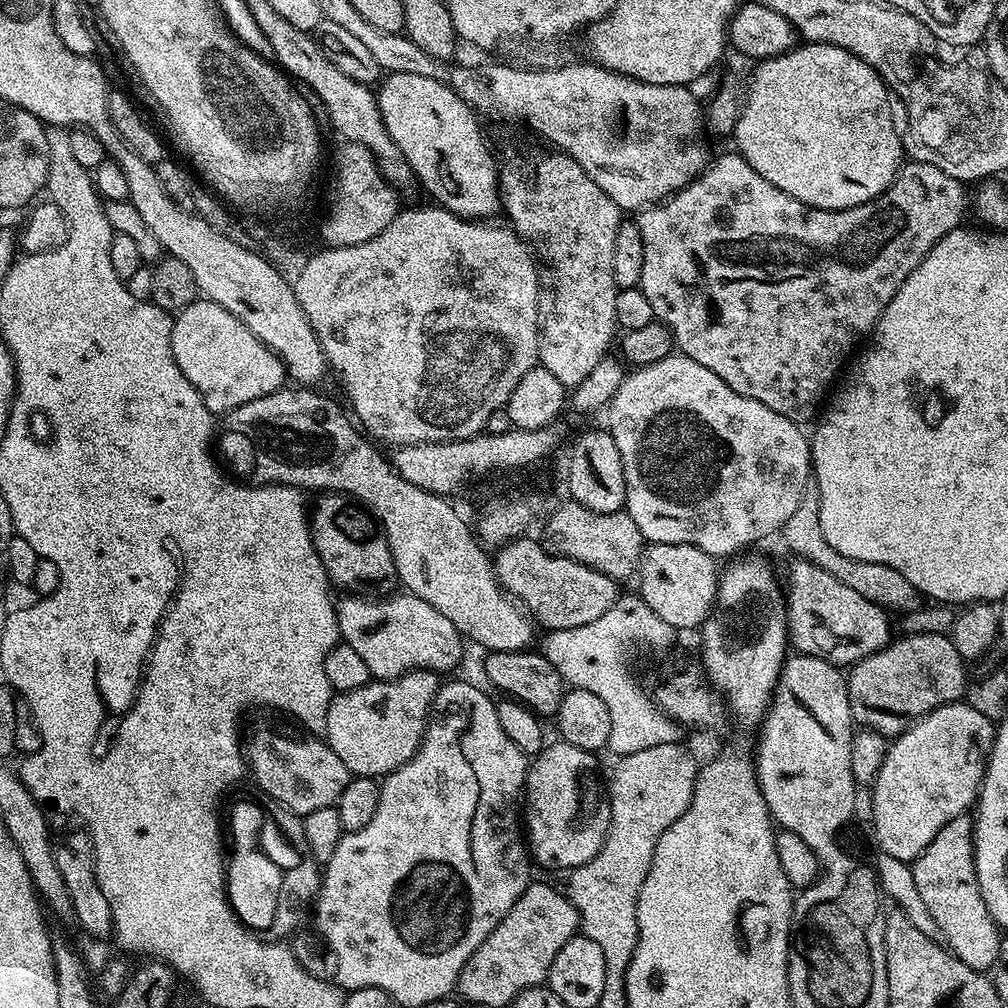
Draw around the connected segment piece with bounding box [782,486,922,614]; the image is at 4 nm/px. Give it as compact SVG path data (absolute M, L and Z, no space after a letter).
M809 486L804 489L804 497L802 502L798 502L798 510L794 510L794 514L790 514L790 518L783 526L783 536L784 544L792 551L793 557L814 562L814 566L822 566L822 570L826 570L826 574L834 574L834 578L838 578L838 582L850 586L850 590L862 594L862 598L879 604L881 608L891 610L893 613L896 611L896 614L903 614L921 607L920 591L914 586L910 586L910 582L906 582L906 578L902 578L902 574L898 574L898 570L894 570L890 566L882 566L878 562L858 562L854 558L846 558L842 554L838 554L838 550L834 550L834 546L830 546L830 542L826 542L820 525L820 495L817 494L815 487Z

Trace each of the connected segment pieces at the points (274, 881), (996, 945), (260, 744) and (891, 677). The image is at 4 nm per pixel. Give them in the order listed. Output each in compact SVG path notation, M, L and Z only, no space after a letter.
M240 800L230 810L232 856L229 855L226 864L228 902L237 919L254 932L271 929L284 873L262 849L260 839L265 819L266 813L250 800Z
M968 814L954 818L954 822L946 822L946 826L934 834L934 842L930 842L930 846L926 846L924 853L912 864L912 877L918 886L918 894L922 894L922 902L926 902L934 922L938 922L940 936L948 939L948 951L966 962L966 966L988 970L1000 958L1001 929L994 918L990 918L990 910L986 910L986 902L982 902L982 894L976 885L973 827L973 817Z
M260 732L253 738L252 745L246 748L246 764L257 786L282 807L297 812L300 818L314 810L333 807L350 779L347 766L338 754L334 754L327 739L303 735L299 736L296 732Z
M904 634L899 638L893 639L881 652L870 654L857 664L851 665L846 676L853 721L860 728L871 728L872 731L889 738L899 736L935 708L957 703L966 692L966 661L958 654L958 650L954 650L951 635Z

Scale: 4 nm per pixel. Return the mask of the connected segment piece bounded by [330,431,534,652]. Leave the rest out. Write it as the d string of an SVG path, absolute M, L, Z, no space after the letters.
M359 431L356 432L348 436L348 444L353 448L352 456L350 455L351 467L334 472L330 478L330 486L333 490L346 490L351 499L362 502L363 507L376 517L388 541L390 554L394 558L399 583L403 587L405 584L408 587L405 589L411 595L422 598L422 602L430 602L430 606L434 606L438 614L450 618L450 622L454 622L465 641L473 640L488 652L525 651L531 645L528 643L532 640L533 617L500 587L500 580L496 577L489 553L474 535L470 524L456 513L453 501L443 496L435 496L433 492L427 492L406 482L406 478L392 471L385 453L383 456L376 449L379 447L375 443L369 442Z

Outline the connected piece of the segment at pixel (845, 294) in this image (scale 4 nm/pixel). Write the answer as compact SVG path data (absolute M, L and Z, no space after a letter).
M729 150L715 160L716 157L696 179L685 188L679 188L667 200L639 209L635 217L638 234L642 234L642 278L638 286L650 301L656 320L670 330L679 355L690 357L698 362L698 366L706 366L706 370L714 370L730 390L754 398L754 402L762 402L762 406L770 406L770 410L778 410L778 414L803 425L804 420L811 421L817 415L816 403L825 399L824 391L828 387L833 387L836 371L845 367L844 359L853 355L852 347L859 342L860 336L867 337L875 328L886 306L898 294L902 282L910 278L912 271L928 257L928 251L939 240L965 223L964 211L969 211L970 196L967 191L964 193L965 185L961 181L950 178L950 174L938 170L938 166L908 162L892 179L892 185L870 202L835 210L813 208L798 202L798 198L790 198L790 194L778 190L778 186L770 186L770 182L766 182L766 178L762 178L762 174L758 174L758 170L754 170L754 166L735 150Z

